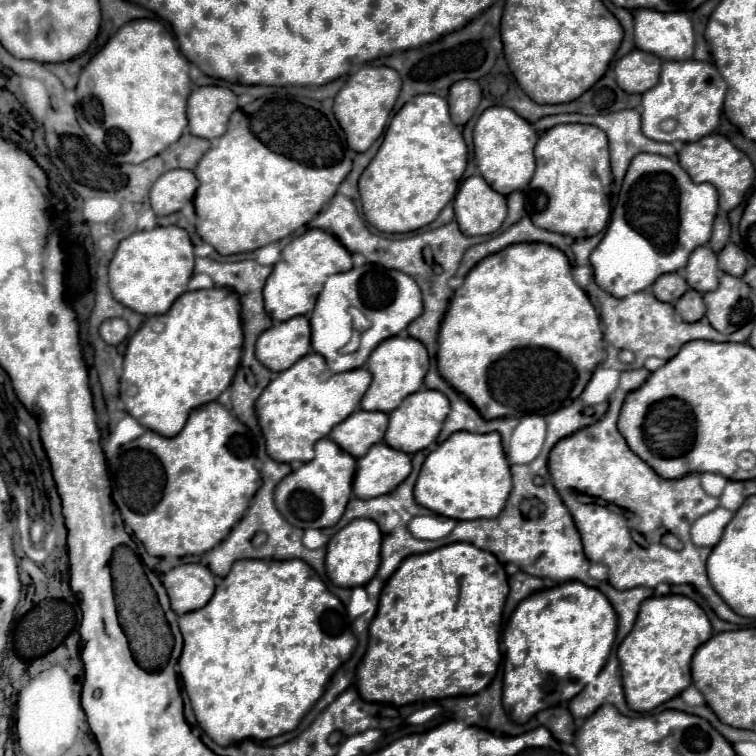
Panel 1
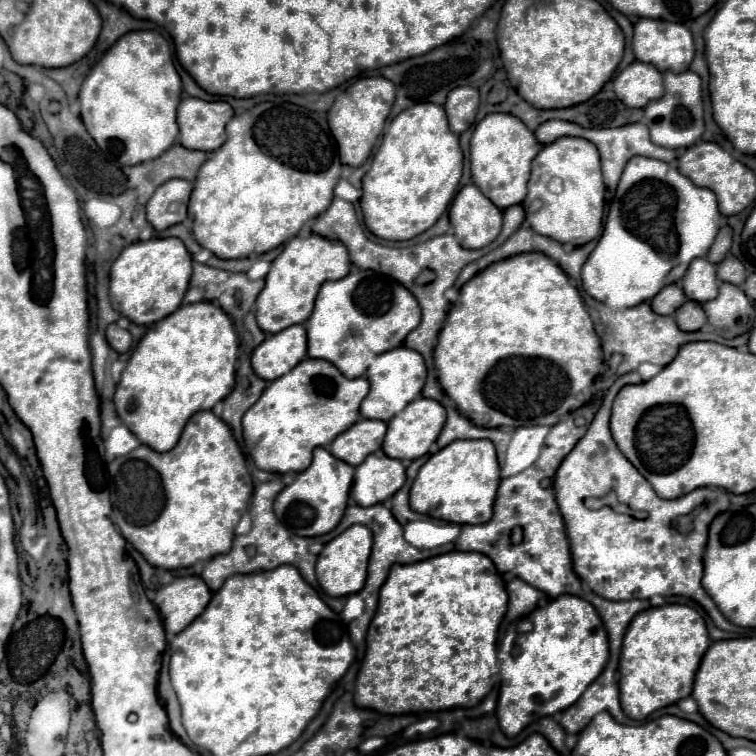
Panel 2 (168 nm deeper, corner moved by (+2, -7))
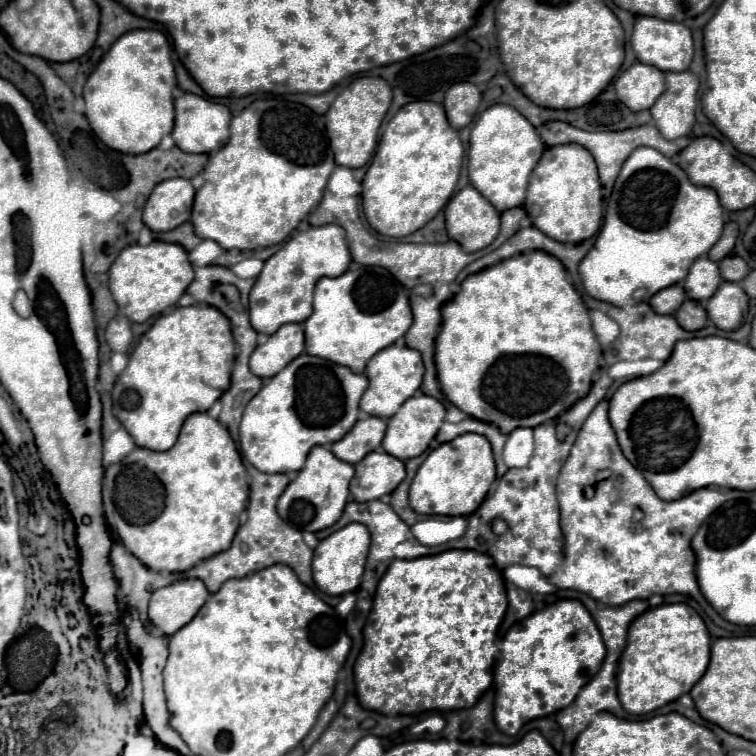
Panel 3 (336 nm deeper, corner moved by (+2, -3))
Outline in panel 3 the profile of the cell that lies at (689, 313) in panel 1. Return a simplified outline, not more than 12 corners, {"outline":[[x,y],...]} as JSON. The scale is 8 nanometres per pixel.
{"outline":[[690,299],[674,313],[686,331],[708,321],[704,305]]}

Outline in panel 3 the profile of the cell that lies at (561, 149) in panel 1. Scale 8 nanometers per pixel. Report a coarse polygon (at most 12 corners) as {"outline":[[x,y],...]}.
{"outline":[[544,151],[524,209],[556,241],[594,237],[603,220],[592,153]]}

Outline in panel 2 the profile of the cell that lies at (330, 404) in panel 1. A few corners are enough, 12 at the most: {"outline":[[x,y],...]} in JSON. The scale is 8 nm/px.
{"outline":[[310,357],[242,417],[254,465],[304,471],[360,419],[366,377]]}

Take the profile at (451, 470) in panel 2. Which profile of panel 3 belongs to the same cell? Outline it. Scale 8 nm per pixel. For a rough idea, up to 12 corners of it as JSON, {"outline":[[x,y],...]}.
{"outline":[[490,441],[436,447],[410,485],[422,515],[472,515],[496,479]]}

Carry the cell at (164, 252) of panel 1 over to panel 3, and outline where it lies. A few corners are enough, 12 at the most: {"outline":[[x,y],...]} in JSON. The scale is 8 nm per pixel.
{"outline":[[178,243],[128,245],[110,267],[122,315],[174,307],[194,279]]}

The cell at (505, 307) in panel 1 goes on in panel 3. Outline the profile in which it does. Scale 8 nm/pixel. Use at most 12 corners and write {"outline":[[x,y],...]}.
{"outline":[[526,251],[442,307],[440,387],[502,433],[586,397],[602,349]]}

